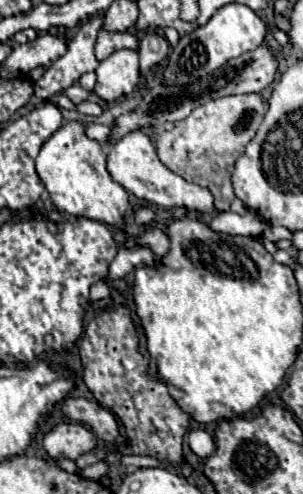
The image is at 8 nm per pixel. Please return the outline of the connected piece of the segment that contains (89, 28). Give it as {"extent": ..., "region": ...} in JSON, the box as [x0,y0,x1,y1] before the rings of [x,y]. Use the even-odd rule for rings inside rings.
{"extent":[34,16,104,100],"region":[[[96,16],[78,28],[78,32],[68,44],[68,52],[60,56],[46,70],[46,74],[36,82],[34,94],[38,98],[44,98],[44,100],[54,98],[56,94],[64,92],[68,86],[76,84],[84,72],[92,72],[98,68],[100,62],[94,56],[94,44],[102,22],[104,20]]]}

